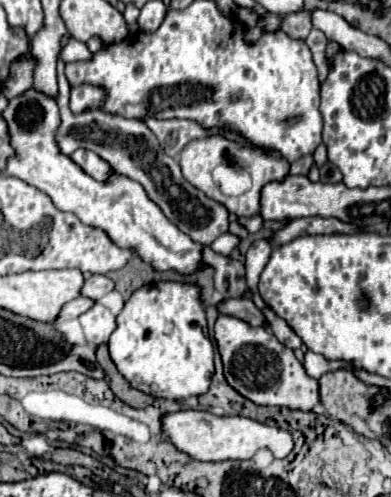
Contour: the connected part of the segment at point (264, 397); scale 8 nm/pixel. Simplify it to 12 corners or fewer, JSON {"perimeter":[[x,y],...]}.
{"perimeter":[[220,314],[226,382],[256,406],[322,406],[270,330]]}

